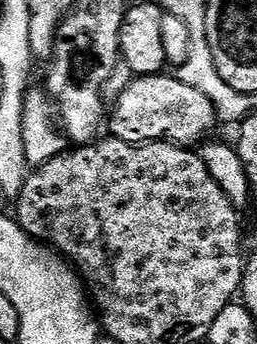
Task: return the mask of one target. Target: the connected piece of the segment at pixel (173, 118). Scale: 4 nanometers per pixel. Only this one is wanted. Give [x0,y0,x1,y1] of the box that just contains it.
[109,73,217,145]

